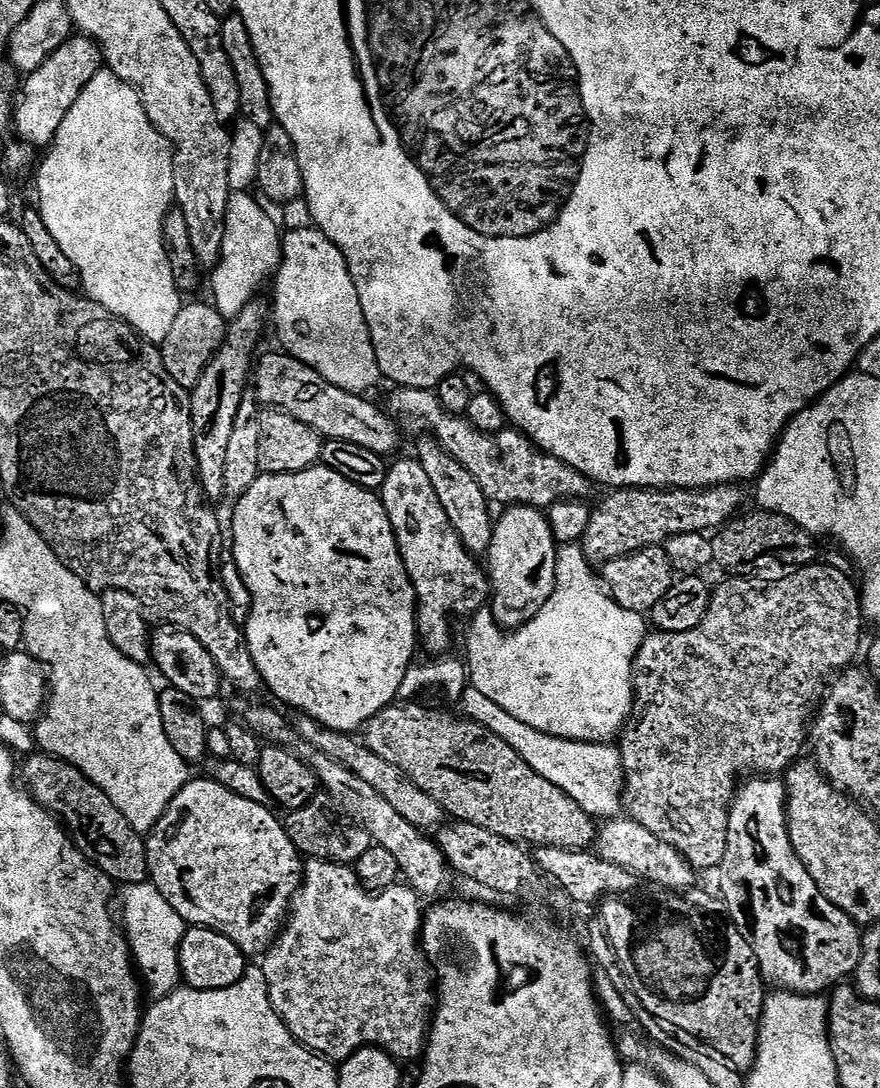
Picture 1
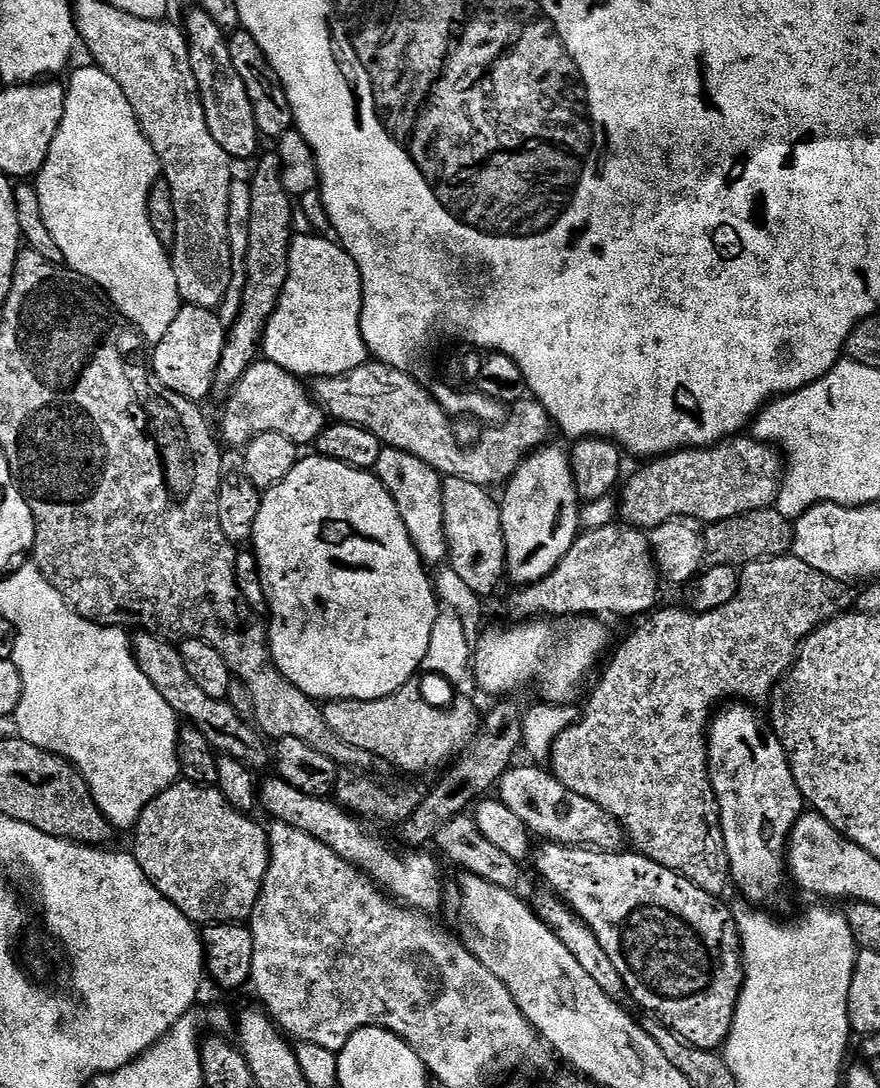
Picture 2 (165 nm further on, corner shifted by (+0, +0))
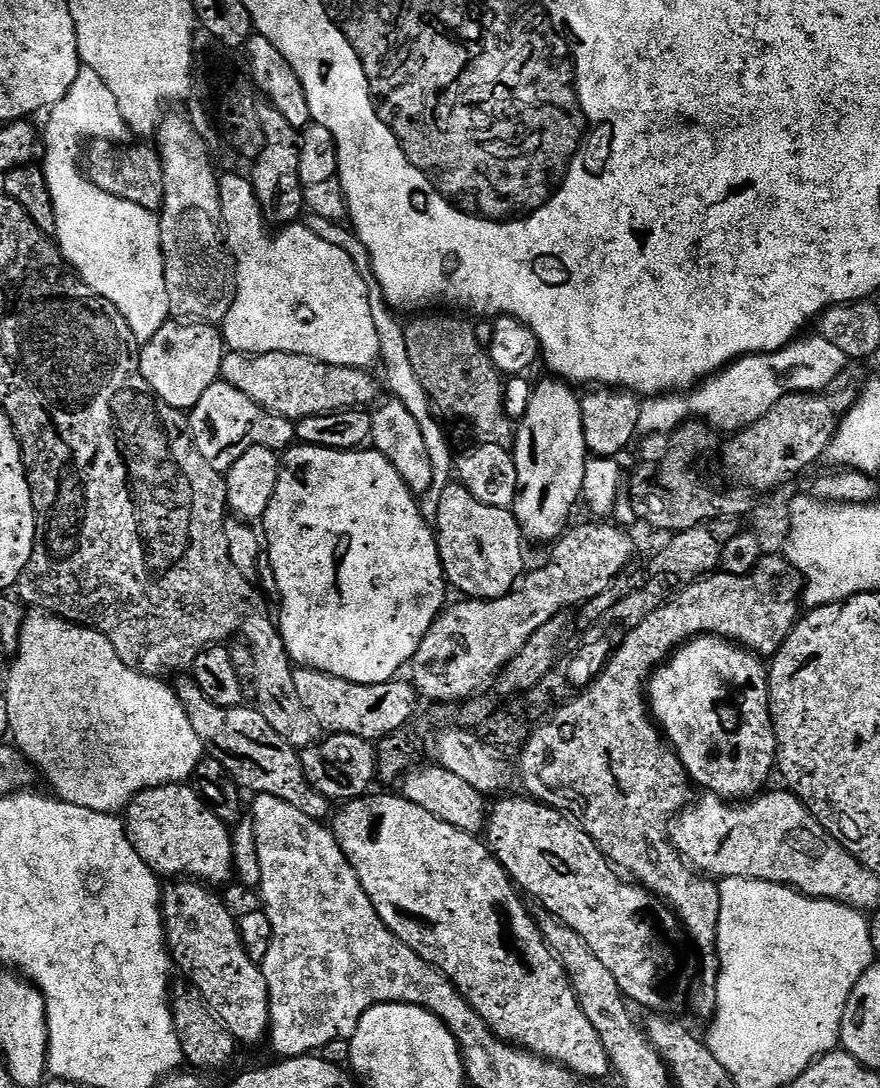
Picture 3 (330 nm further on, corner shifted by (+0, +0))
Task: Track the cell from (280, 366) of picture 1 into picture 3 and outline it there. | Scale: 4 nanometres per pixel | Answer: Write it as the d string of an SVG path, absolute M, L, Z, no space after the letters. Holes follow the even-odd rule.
M217 382L198 398L198 402L190 409L188 428L192 431L194 446L198 446L198 454L214 466L222 474L227 474L230 466L246 454L254 446L273 448L278 454L293 447L297 443L296 425L284 416L267 412L254 398L246 398L242 390L223 382Z

